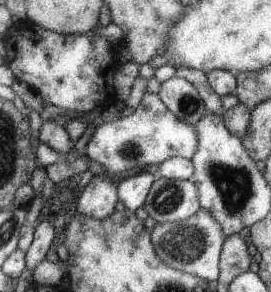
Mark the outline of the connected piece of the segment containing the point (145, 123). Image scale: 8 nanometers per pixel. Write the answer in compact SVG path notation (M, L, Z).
M143 94L139 105L129 116L95 127L85 146L85 155L104 168L104 174L114 180L122 172L141 171L150 166L154 169L167 158L182 157L187 160L198 147L198 133L195 126L178 120L167 110L157 94Z

